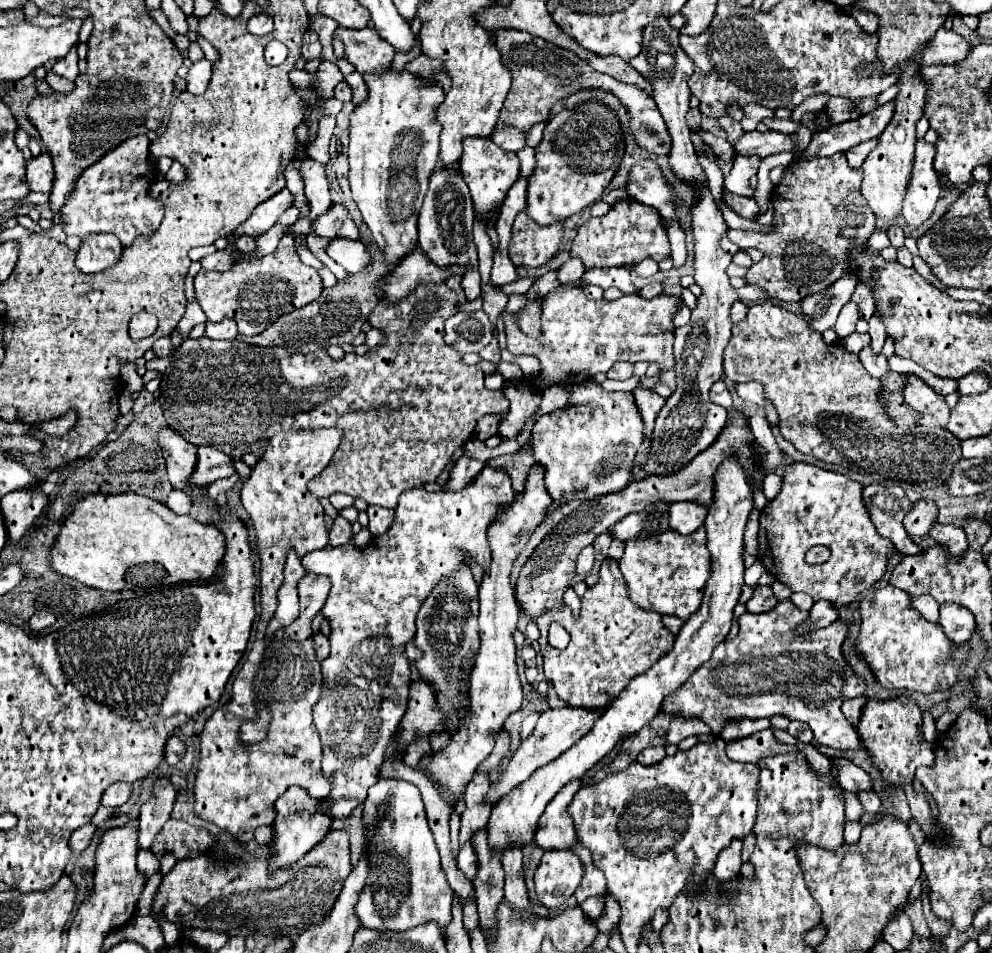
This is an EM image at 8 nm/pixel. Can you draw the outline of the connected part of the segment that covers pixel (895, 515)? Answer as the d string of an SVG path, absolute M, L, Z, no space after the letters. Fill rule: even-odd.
M867 485L863 487L863 503L869 511L871 523L879 531L879 535L893 541L895 549L903 555L923 553L919 545L911 541L903 527L903 517L911 507L911 501L905 497L903 489L897 485Z

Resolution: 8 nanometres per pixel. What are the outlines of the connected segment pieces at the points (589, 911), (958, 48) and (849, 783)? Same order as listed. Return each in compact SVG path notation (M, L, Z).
M589 897L587 901L581 903L581 909L587 917L591 919L597 919L603 915L603 909L605 909L605 899L603 897Z
M939 29L933 41L929 41L927 51L925 51L925 63L935 65L935 63L959 63L965 59L971 51L971 45L957 33Z
M837 759L837 765L839 765L837 781L841 783L841 787L845 791L859 793L859 791L871 791L873 789L869 775L861 767L849 763L847 759Z

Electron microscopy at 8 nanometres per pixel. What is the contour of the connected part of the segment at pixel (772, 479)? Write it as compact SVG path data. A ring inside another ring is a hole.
M768 473L763 480L763 493L767 500L773 500L779 493L782 486L782 477Z

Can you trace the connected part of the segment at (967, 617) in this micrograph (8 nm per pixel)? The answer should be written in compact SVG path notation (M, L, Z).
M949 603L941 605L939 625L943 627L947 639L953 645L965 645L975 631L973 615L961 605L949 605Z

